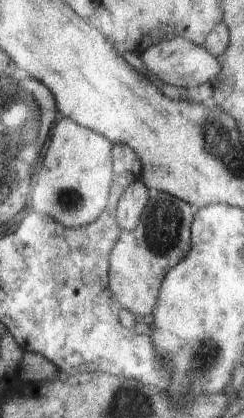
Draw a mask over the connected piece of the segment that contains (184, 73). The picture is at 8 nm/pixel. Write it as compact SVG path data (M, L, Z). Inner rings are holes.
M184 37L168 39L163 43L151 46L149 51L146 51L143 55L143 61L151 69L150 72L157 75L157 81L161 81L162 84L163 81L169 81L170 85L175 83L175 85L185 87L185 89L195 87L195 85L203 85L223 71L219 59L206 46L200 46Z

